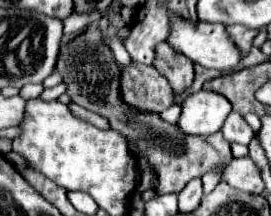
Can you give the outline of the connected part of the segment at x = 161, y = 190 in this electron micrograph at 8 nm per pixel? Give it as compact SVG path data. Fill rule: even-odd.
M90 29L84 35L76 37L74 41L68 41L68 43L64 41L60 49L56 71L64 75L64 83L68 85L68 95L74 99L76 105L82 105L106 117L114 131L122 133L130 141L136 141L138 157L144 157L148 163L152 163L152 167L158 173L156 195L178 193L190 179L202 177L216 165L222 167L232 161L230 143L226 143L220 131L218 135L206 135L206 137L182 135L176 125L162 121L156 113L140 113L128 107L120 99L118 63L114 61L110 47L102 43L102 35L98 29Z

